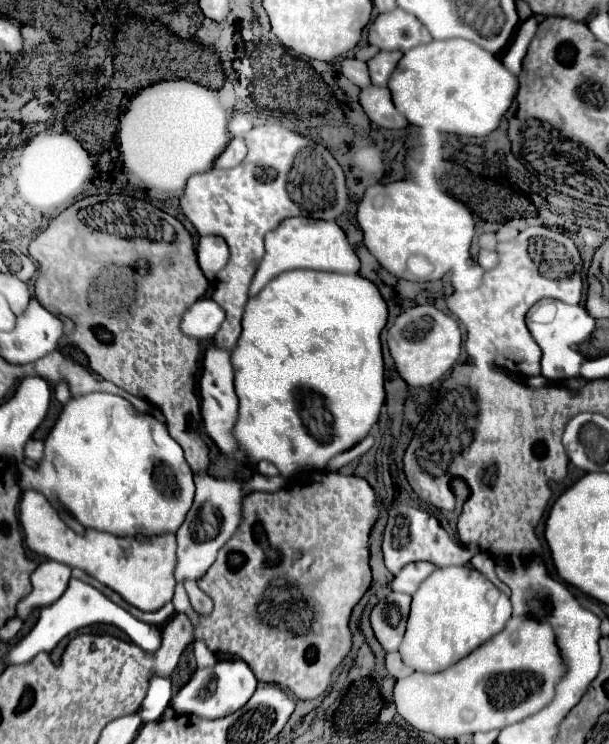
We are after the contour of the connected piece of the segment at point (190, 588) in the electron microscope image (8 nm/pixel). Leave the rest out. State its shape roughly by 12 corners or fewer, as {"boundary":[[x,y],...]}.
{"boundary":[[185,584],[193,610],[199,616],[213,612],[213,602],[197,584]]}

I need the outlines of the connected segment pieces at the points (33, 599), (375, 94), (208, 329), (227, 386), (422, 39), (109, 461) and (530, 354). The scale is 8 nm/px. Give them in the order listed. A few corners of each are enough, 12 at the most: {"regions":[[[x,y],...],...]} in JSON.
{"regions":[[[41,562],[31,574],[31,594],[17,604],[25,620],[33,608],[59,600],[69,566]],[[363,88],[359,102],[381,128],[403,130],[389,88]],[[209,296],[199,298],[181,320],[181,330],[211,340],[225,310]],[[209,346],[199,380],[205,432],[233,452],[237,394],[229,352]],[[409,12],[379,14],[369,42],[381,50],[429,44],[433,36]],[[71,398],[19,486],[83,526],[175,532],[195,494],[167,426]],[[545,226],[499,244],[499,264],[447,306],[471,358],[533,376],[525,314],[579,304],[583,260]]]}

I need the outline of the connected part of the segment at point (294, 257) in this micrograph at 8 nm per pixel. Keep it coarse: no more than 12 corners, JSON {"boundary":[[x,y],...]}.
{"boundary":[[285,218],[265,236],[249,294],[297,268],[353,274],[335,220]]}

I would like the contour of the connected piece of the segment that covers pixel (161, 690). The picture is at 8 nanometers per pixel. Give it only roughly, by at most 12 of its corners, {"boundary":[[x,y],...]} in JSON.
{"boundary":[[153,678],[139,708],[143,722],[157,720],[171,702],[171,680]]}

